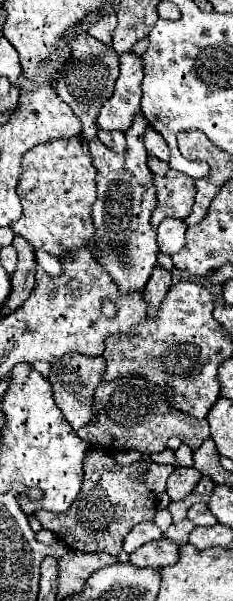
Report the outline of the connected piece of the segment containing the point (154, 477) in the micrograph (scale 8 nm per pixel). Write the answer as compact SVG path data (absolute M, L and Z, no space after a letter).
M157 461L149 463L149 469L141 473L141 481L145 481L145 485L153 491L153 493L161 493L165 491L165 483L167 477L173 473L173 465L161 465Z

